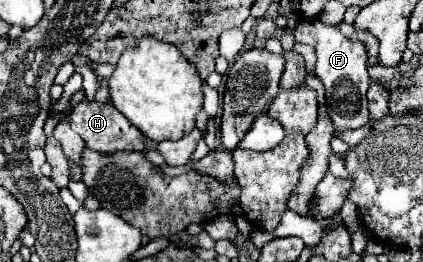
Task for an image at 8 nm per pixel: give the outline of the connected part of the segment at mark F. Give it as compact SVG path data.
M319 19L299 21L295 29L295 41L315 47L315 53L317 53L315 75L323 81L327 89L327 109L335 127L335 135L369 123L369 111L367 111L369 73L367 73L365 45L349 41L337 27L325 25Z

